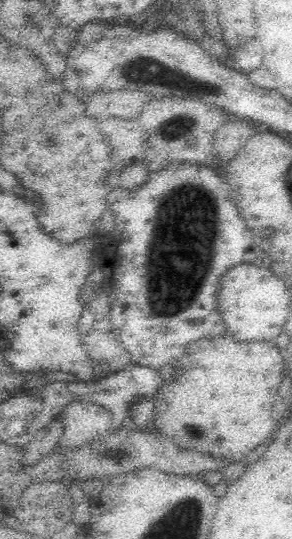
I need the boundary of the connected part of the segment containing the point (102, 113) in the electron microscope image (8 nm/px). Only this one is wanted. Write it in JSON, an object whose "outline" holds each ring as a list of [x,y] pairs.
{"outline":[[[101,90],[90,93],[83,115],[96,120],[113,118],[115,121],[131,121],[143,116],[143,102],[154,97],[141,90]]]}

